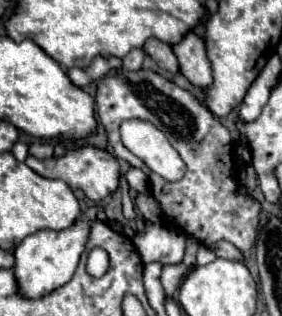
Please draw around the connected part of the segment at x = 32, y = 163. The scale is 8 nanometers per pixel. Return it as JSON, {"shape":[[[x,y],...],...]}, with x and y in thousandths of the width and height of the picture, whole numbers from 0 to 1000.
{"shape":[[[291,465],[270,478],[241,478],[227,497],[206,497],[206,503],[142,509],[128,497],[99,497],[92,522],[121,547],[135,547],[163,566],[220,566],[248,585],[248,598],[291,598],[305,611],[305,623],[333,639],[351,639],[362,627],[404,611],[418,598],[418,573],[433,554],[433,535],[426,535],[426,516],[411,509],[411,497],[397,497],[383,478],[362,478],[340,465]]]}

